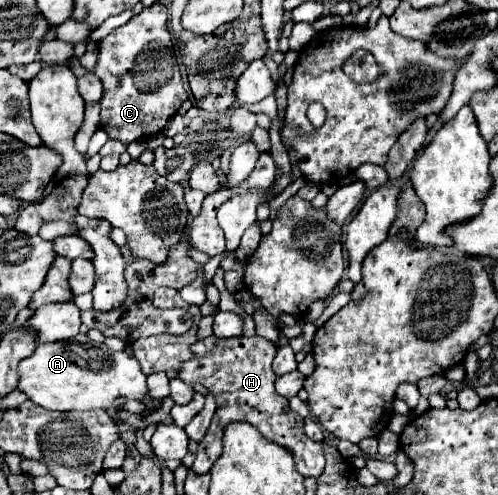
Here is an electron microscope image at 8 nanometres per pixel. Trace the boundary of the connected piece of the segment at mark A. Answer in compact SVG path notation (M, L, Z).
M86 334L62 342L38 344L36 352L18 364L18 390L46 410L120 410L124 402L116 402L118 396L124 400L142 400L148 394L146 374L140 370L136 358L126 352L112 352L104 344L94 344Z

